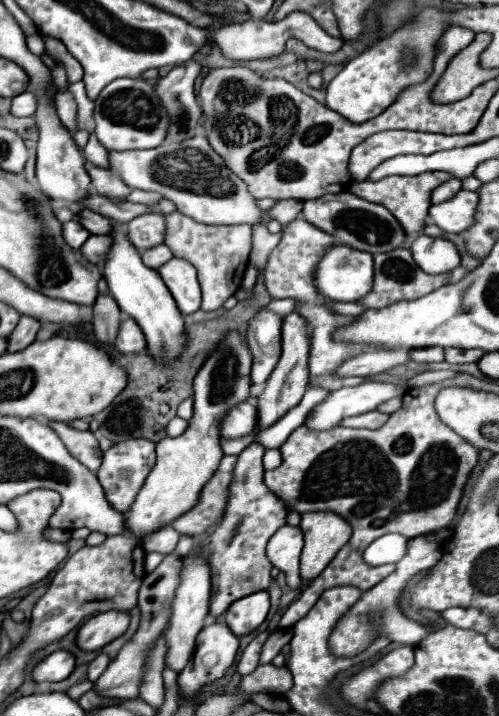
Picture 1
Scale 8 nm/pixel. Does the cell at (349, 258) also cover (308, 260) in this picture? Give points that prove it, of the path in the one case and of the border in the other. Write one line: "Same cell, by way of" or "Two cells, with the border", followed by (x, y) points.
Two cells, with the border (332, 302), (320, 294), (320, 291), (314, 284), (314, 274), (320, 260), (328, 253), (332, 246), (335, 246), (336, 242)

